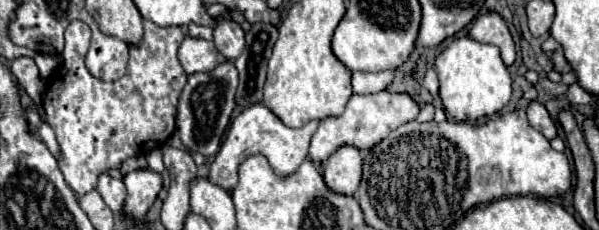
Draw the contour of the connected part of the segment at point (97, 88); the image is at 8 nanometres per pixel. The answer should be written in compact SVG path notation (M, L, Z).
M77 20L71 22L69 28L65 30L65 50L61 54L63 62L53 74L53 78L47 84L47 96L43 100L45 114L49 126L55 130L59 148L61 148L61 158L59 170L67 182L67 186L81 194L87 194L95 188L97 176L105 170L111 168L121 168L121 162L129 156L137 154L147 154L155 148L161 148L175 132L175 112L177 112L177 102L179 94L183 92L183 86L187 84L187 74L177 58L177 50L185 38L183 30L179 26L167 26L161 28L149 20L145 20L145 36L137 46L129 46L129 64L125 76L113 82L103 82L95 78L87 66L85 66L85 56L89 48L89 38L91 30L85 22Z

